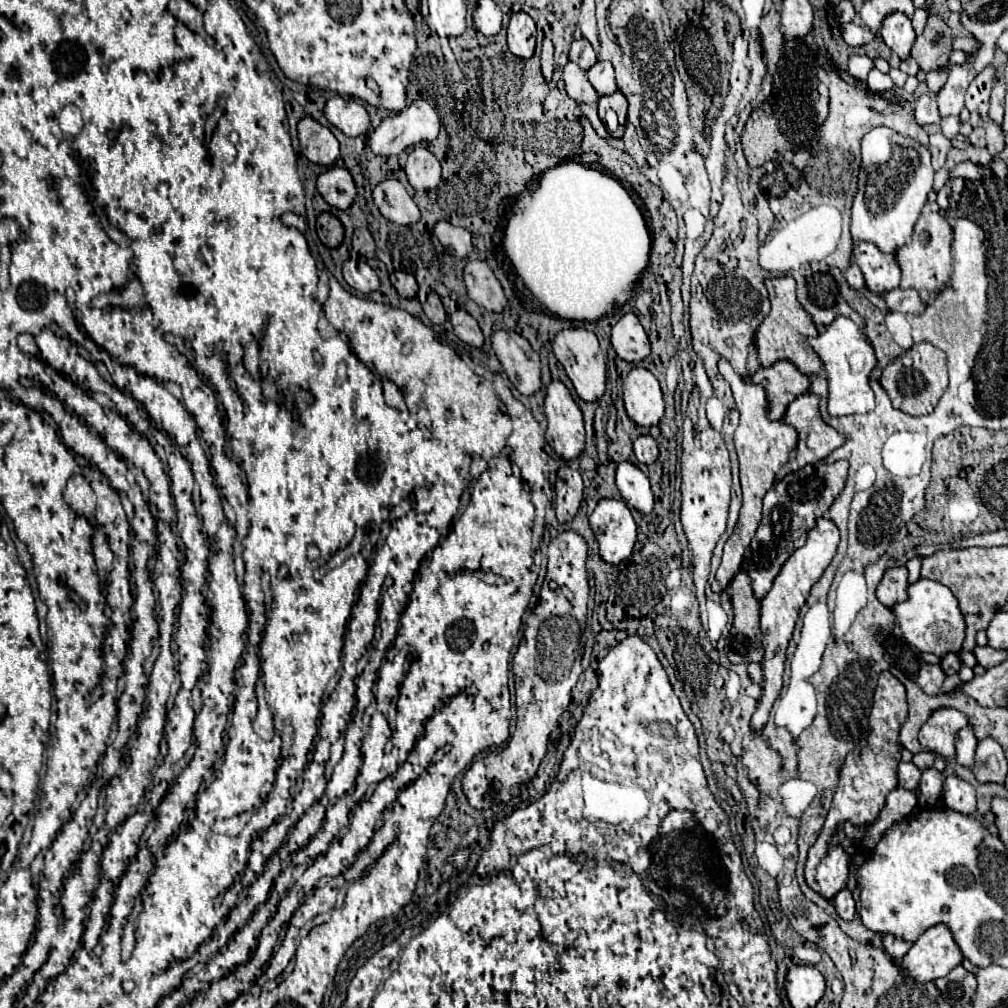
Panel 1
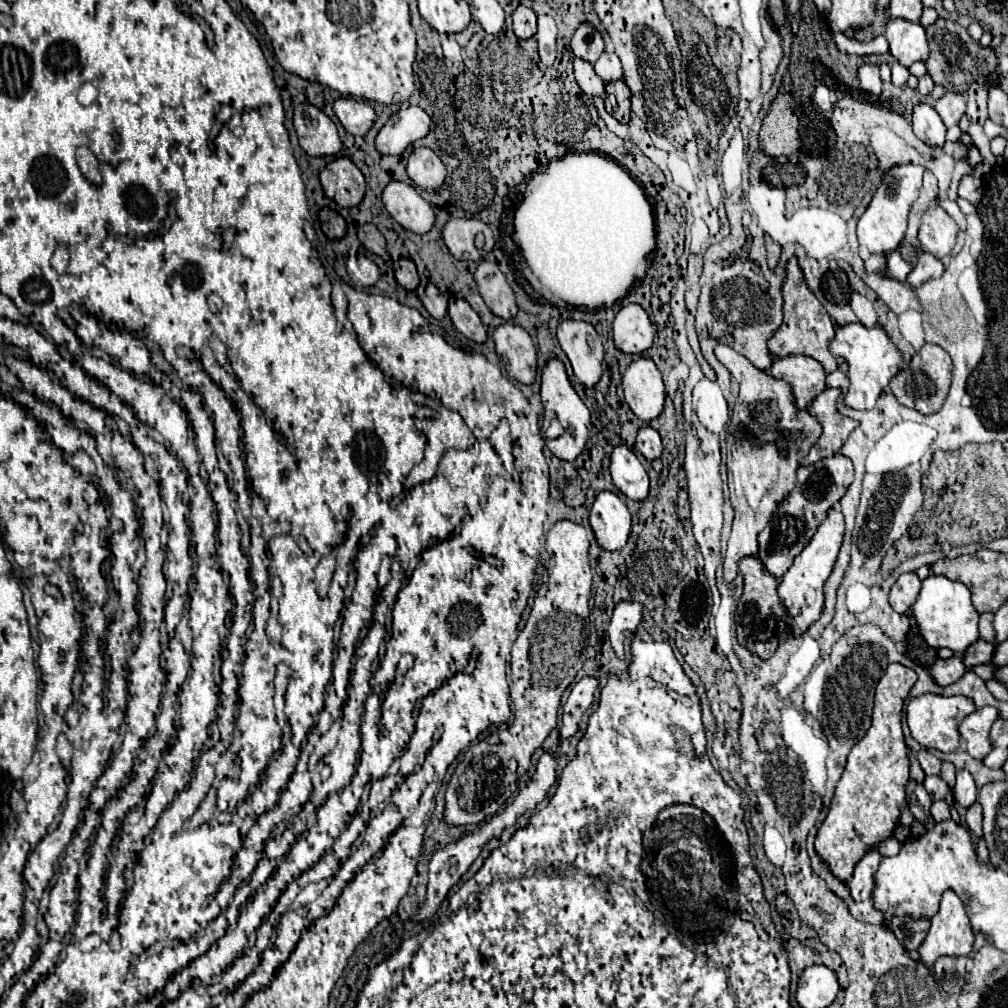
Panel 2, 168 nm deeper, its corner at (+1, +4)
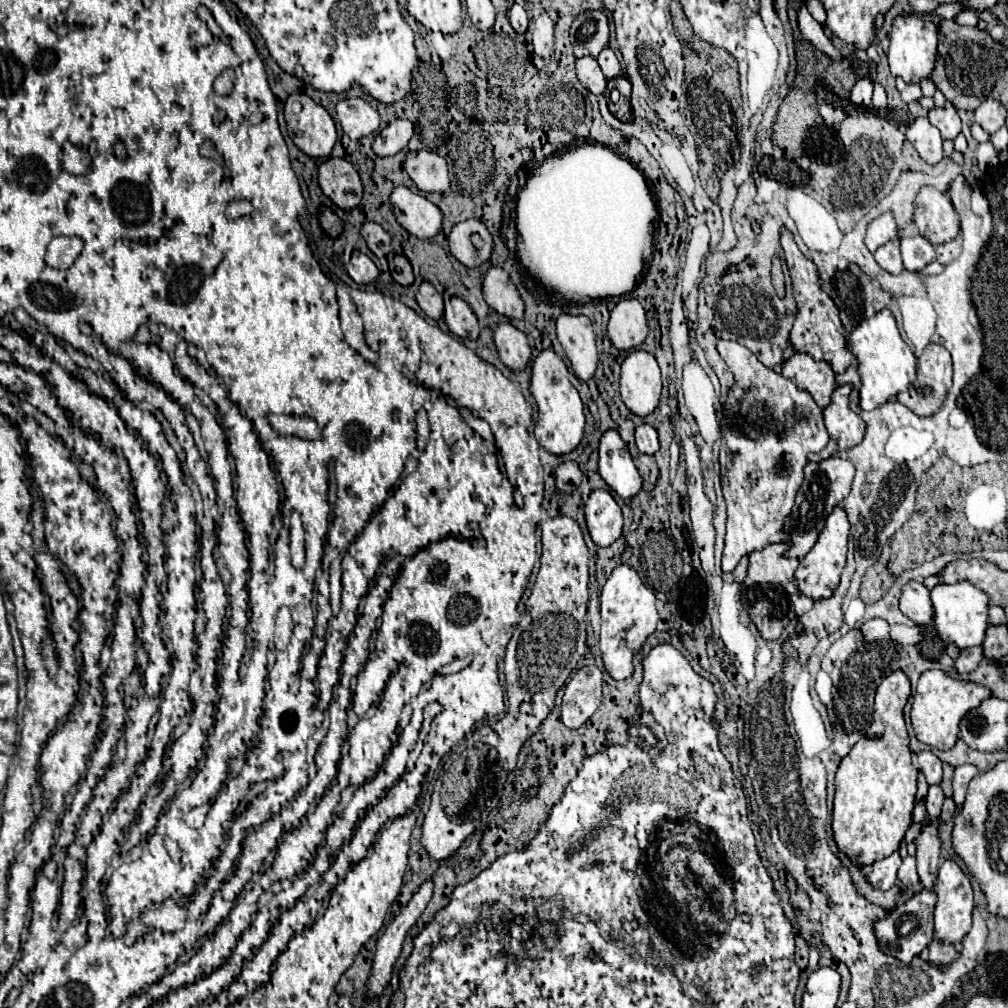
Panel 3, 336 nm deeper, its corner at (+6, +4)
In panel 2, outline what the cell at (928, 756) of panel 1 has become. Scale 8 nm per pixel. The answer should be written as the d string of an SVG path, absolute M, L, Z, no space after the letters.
M923 748L923 750L917 754L917 758L919 758L919 764L921 764L921 768L925 770L927 776L929 776L929 774L939 774L939 770L941 770L941 760L935 758L929 750Z

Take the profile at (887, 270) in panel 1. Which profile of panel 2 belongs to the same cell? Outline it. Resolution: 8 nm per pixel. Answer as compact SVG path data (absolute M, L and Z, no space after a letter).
M895 250L895 252L889 254L889 262L887 262L887 272L885 274L895 278L895 280L905 280L909 276L911 268L913 268L911 260L903 258L903 254L899 250Z

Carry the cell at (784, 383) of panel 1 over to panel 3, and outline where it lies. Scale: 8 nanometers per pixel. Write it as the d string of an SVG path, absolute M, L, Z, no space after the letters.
M794 354L782 364L782 376L792 380L800 390L812 394L814 402L820 408L826 408L830 394L836 388L834 372L824 360L814 360L808 354Z

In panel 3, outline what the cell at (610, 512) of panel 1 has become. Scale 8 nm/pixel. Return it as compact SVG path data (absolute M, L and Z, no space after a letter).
M594 490L586 502L588 532L598 546L610 546L622 534L622 512L608 490Z

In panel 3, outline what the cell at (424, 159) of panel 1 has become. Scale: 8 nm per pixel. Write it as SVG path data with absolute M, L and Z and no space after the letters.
M408 152L404 160L404 170L422 192L444 192L450 186L446 160L436 152Z

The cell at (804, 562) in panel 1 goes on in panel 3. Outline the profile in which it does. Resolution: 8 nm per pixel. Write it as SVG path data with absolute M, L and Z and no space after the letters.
M834 508L834 512L826 518L826 524L824 524L824 530L820 532L814 548L800 560L798 568L796 568L796 580L798 580L798 590L812 598L812 600L824 600L824 598L830 598L834 588L838 586L840 582L840 574L842 574L842 568L846 564L846 544L848 544L848 518L846 518L846 512L842 508Z

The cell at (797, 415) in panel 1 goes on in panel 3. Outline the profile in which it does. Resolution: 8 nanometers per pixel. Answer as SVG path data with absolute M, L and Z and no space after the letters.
M848 384L838 386L832 392L830 404L822 410L830 442L820 454L808 454L810 462L820 462L820 460L826 460L830 456L838 456L840 450L848 450L848 448L856 446L858 442L862 442L866 424L858 414L854 414L848 408L850 390L852 390L852 386L848 386Z

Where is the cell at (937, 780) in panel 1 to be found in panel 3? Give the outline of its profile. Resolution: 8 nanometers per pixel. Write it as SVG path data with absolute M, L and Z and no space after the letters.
M938 784L930 786L928 796L926 796L926 812L928 812L928 816L930 816L932 820L940 816L940 812L942 812L942 802L944 802L944 792L942 792L942 788L940 788Z

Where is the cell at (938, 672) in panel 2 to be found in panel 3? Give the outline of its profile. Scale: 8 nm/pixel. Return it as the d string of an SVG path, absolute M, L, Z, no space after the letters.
M974 646L974 648L966 648L958 654L958 658L954 660L954 670L958 674L968 674L972 672L980 662L982 662L984 654L982 654L982 648L980 646Z

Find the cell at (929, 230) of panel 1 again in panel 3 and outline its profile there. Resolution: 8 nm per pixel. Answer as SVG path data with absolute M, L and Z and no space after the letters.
M930 186L922 188L914 202L914 224L932 246L952 242L960 232L960 218L952 202Z

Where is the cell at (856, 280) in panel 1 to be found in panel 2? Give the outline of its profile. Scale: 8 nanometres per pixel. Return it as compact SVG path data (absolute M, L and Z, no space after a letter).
M877 254L877 256L867 258L865 266L867 266L869 272L885 272L885 268L887 268L887 254Z

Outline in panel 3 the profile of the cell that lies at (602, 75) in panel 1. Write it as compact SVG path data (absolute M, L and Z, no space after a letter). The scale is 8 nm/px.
M604 48L596 60L598 60L598 64L600 64L600 70L604 72L606 80L612 80L612 78L616 78L616 76L620 76L620 74L622 74L620 62L618 62L616 54L614 54L610 48Z

